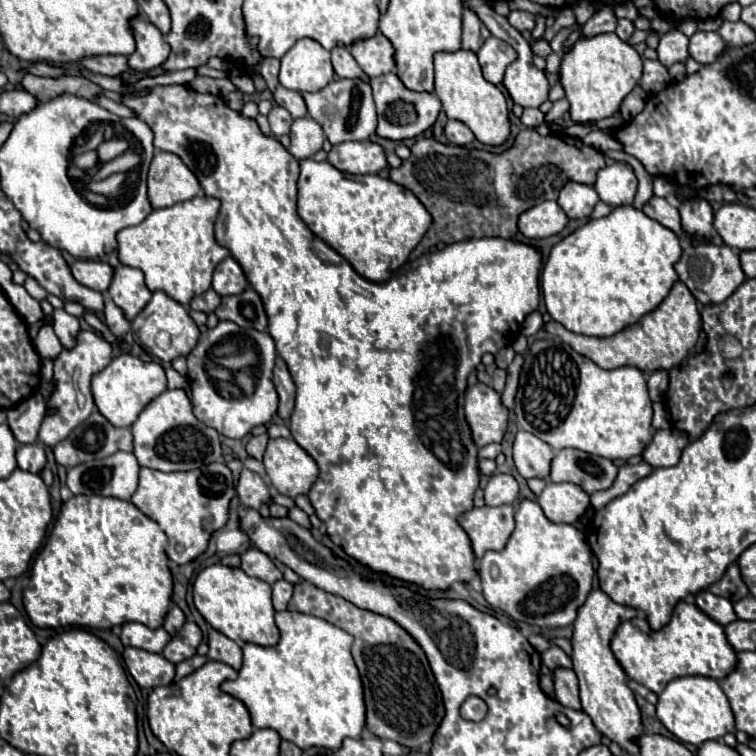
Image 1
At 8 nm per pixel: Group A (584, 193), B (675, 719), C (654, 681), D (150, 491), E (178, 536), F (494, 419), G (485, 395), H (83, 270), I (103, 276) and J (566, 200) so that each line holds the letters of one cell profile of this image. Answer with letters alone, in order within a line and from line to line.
A J
B
C
D E
F G
H I

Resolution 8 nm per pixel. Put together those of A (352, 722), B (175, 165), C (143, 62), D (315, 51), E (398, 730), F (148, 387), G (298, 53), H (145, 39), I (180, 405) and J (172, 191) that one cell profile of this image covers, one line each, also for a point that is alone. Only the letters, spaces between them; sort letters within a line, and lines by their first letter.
A
B J
C H
D G
E
F
I

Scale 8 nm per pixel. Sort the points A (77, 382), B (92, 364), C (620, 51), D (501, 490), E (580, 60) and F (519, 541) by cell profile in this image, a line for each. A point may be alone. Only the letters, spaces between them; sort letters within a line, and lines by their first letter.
A B
C E
D
F

